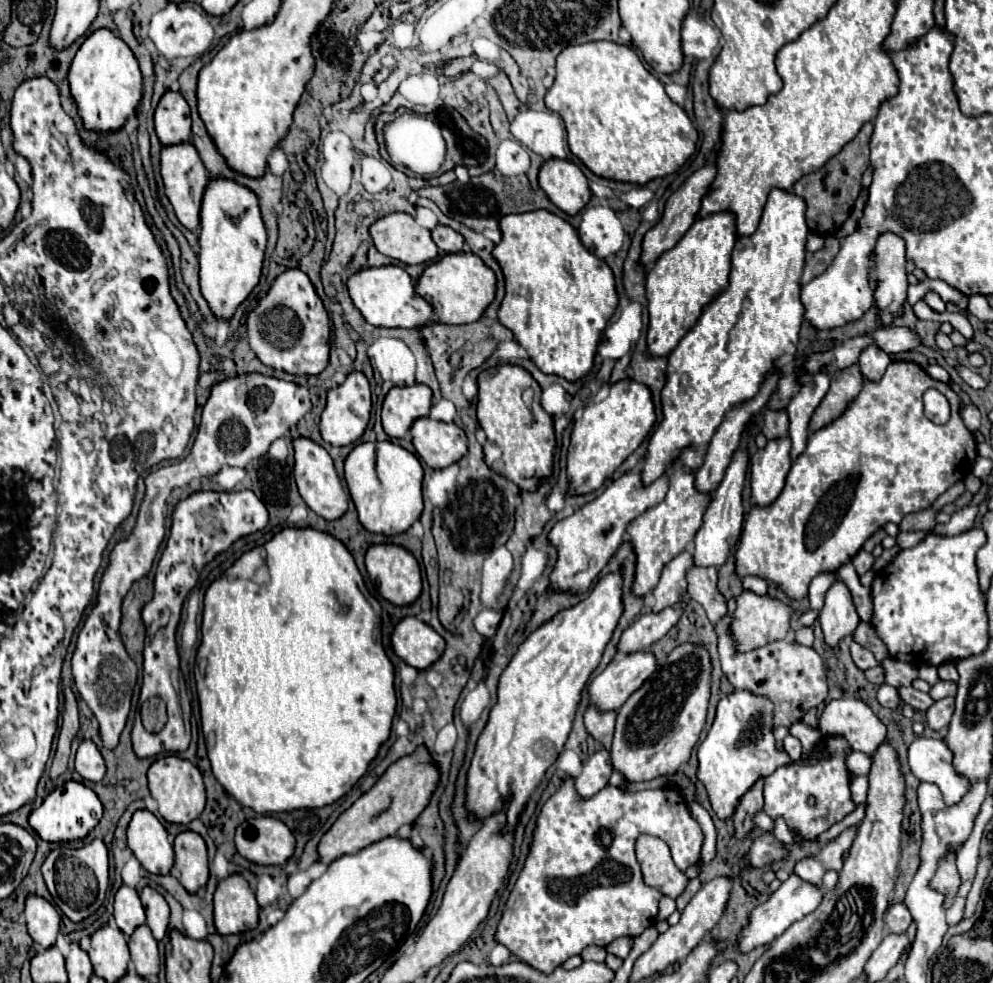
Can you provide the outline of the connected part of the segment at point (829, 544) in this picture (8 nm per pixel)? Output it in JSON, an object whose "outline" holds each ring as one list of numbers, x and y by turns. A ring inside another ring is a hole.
{"outline":[[894,361,878,383,864,383,864,389,840,419,808,437,808,447,794,461,780,497,768,507,750,509,736,545,736,575,740,579,758,575,774,583,786,597,804,599,816,575,822,571,834,573,846,565,862,549,864,541,888,521,900,523,904,515,930,507,938,495,972,471,974,461,976,441,960,419,958,395,950,385,932,379,920,365],[930,387,938,389,950,403,952,417,946,425,936,425,924,415,922,395]]}

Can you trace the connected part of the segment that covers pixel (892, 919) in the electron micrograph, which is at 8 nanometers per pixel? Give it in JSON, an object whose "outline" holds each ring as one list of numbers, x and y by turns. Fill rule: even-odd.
{"outline":[[894,903,884,913,884,925,890,933,906,933,912,923,912,915,908,913,908,907,902,903]]}

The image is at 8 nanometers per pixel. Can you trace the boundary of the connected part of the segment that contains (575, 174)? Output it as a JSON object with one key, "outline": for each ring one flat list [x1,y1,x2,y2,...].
{"outline":[[548,159,542,163,538,183,550,201,568,215,576,215,590,199,588,179,568,159]]}

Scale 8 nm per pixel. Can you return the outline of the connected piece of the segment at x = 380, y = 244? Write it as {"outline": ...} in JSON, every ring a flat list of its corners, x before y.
{"outline":[[388,213,370,225,376,249,404,265,426,263,438,255,430,231,420,227,408,213]]}

